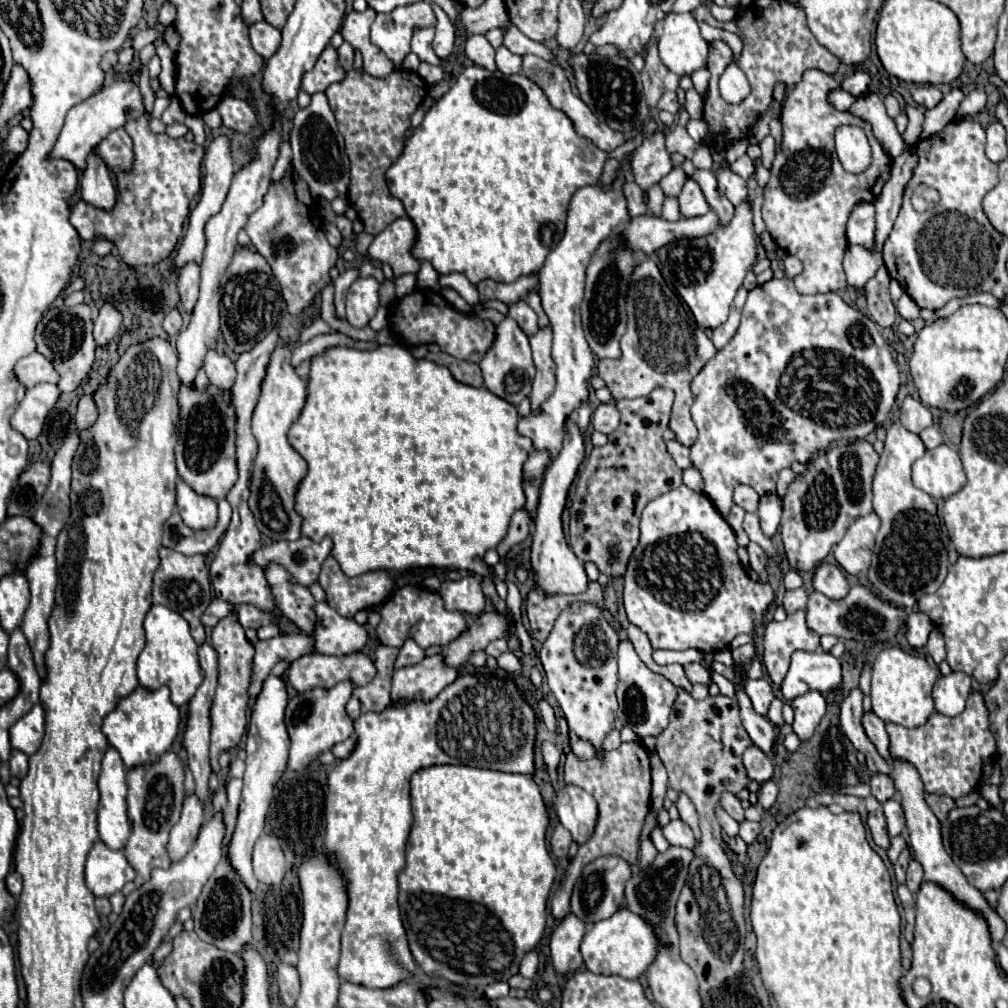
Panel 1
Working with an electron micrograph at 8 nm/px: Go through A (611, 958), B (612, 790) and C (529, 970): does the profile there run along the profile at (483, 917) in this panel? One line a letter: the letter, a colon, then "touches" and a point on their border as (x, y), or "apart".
A: apart
B: touches (549, 901)
C: touches (523, 958)

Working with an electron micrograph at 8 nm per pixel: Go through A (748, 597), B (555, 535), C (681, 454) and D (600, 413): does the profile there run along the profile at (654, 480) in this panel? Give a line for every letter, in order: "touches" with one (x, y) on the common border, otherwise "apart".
A: touches (638, 525)
B: touches (573, 552)
C: touches (673, 458)
D: touches (619, 418)

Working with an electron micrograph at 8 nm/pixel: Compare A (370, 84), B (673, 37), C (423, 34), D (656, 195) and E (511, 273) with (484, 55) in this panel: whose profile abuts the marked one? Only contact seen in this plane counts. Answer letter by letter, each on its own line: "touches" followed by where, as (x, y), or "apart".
A: apart
B: apart
C: apart
D: apart
E: touches (482, 67)

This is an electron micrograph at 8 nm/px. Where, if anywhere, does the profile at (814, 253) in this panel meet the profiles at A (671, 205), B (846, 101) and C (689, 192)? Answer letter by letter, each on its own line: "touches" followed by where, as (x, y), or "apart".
A: apart
B: touches (833, 104)
C: apart

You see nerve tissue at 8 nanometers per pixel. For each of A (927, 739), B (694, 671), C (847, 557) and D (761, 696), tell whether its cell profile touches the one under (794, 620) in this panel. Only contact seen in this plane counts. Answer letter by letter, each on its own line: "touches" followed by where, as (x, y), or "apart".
A: apart
B: apart
C: apart
D: touches (769, 680)

